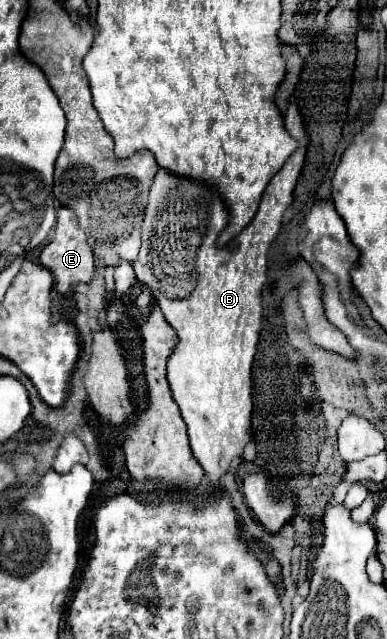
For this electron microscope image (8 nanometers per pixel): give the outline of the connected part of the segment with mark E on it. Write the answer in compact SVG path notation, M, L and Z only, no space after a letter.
M60 208L58 210L58 220L56 220L56 234L50 244L46 244L40 252L40 264L46 266L52 276L54 276L54 286L60 294L66 294L74 290L80 282L90 282L94 276L94 256L92 248L86 242L86 234L80 230L76 214L70 208Z

